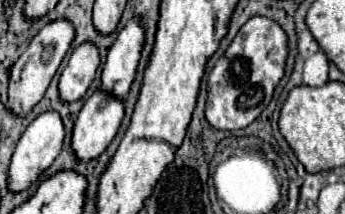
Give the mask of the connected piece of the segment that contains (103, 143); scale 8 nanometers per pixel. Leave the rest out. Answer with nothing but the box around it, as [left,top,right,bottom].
[72,90,124,160]

